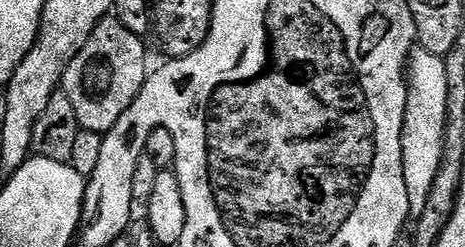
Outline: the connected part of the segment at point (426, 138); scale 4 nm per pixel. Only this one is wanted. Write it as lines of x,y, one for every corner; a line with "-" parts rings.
419,49
411,53
406,74
408,96
404,98
405,120
402,124
398,153
402,156
400,180
411,219
421,216
436,180
445,138
448,102
448,78
445,59
441,55

